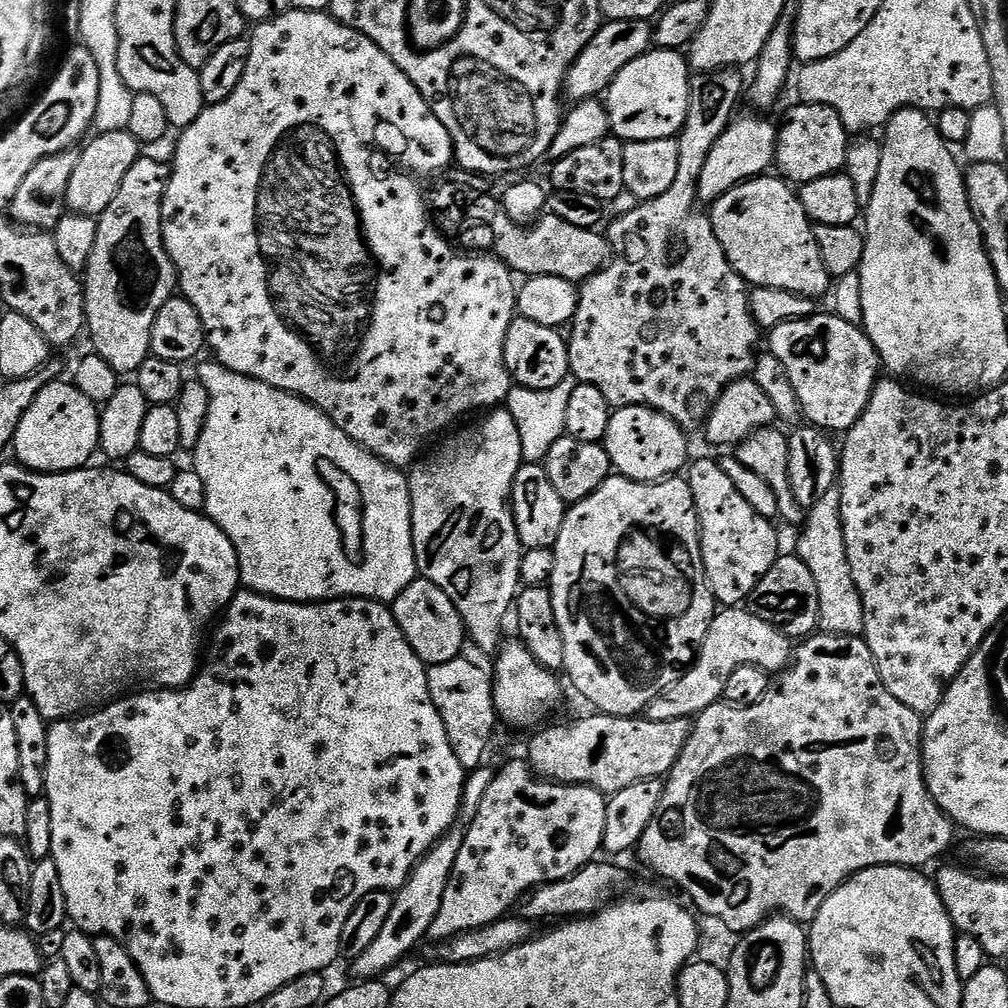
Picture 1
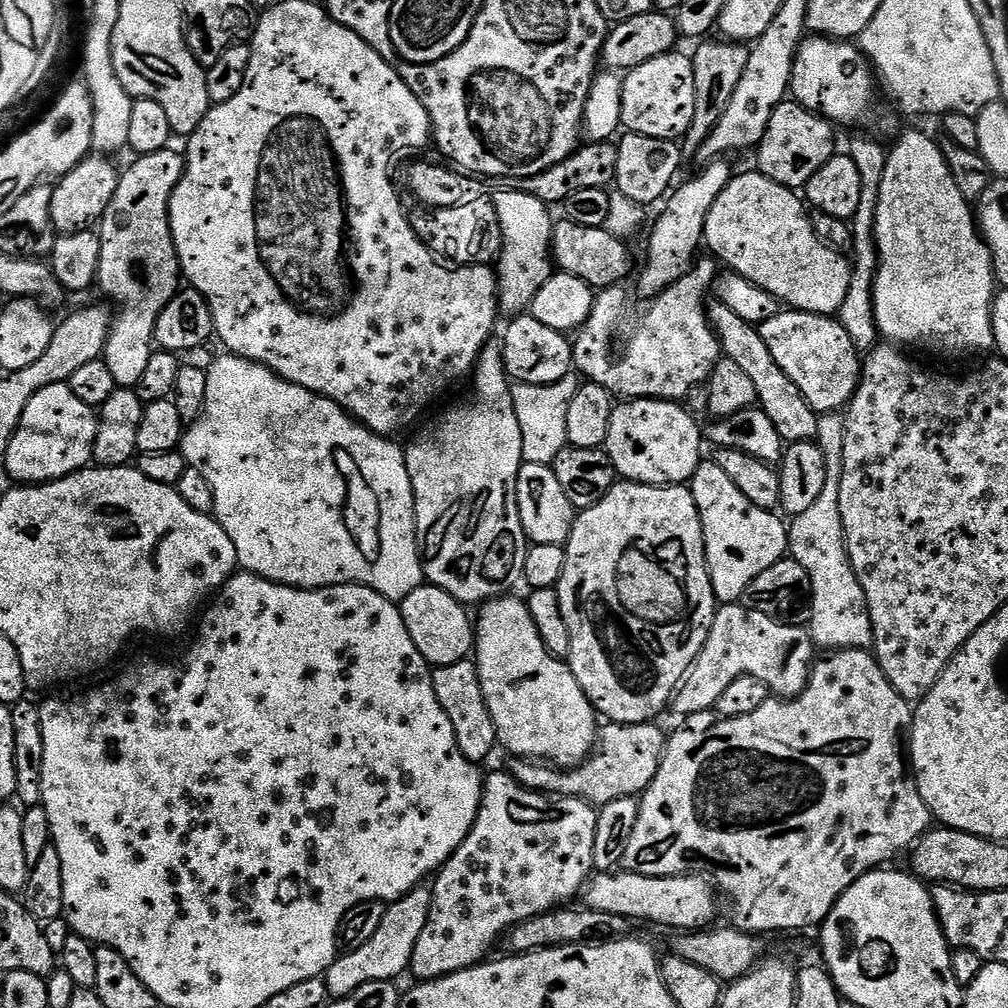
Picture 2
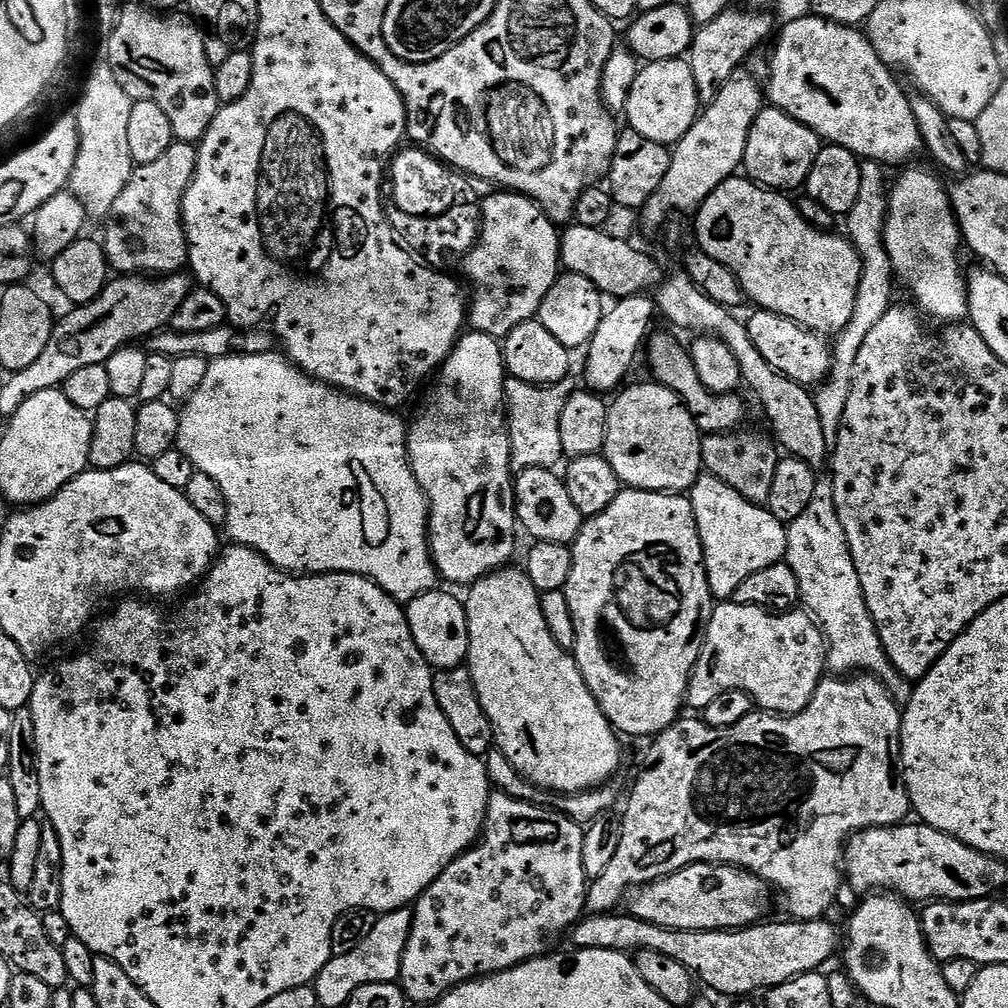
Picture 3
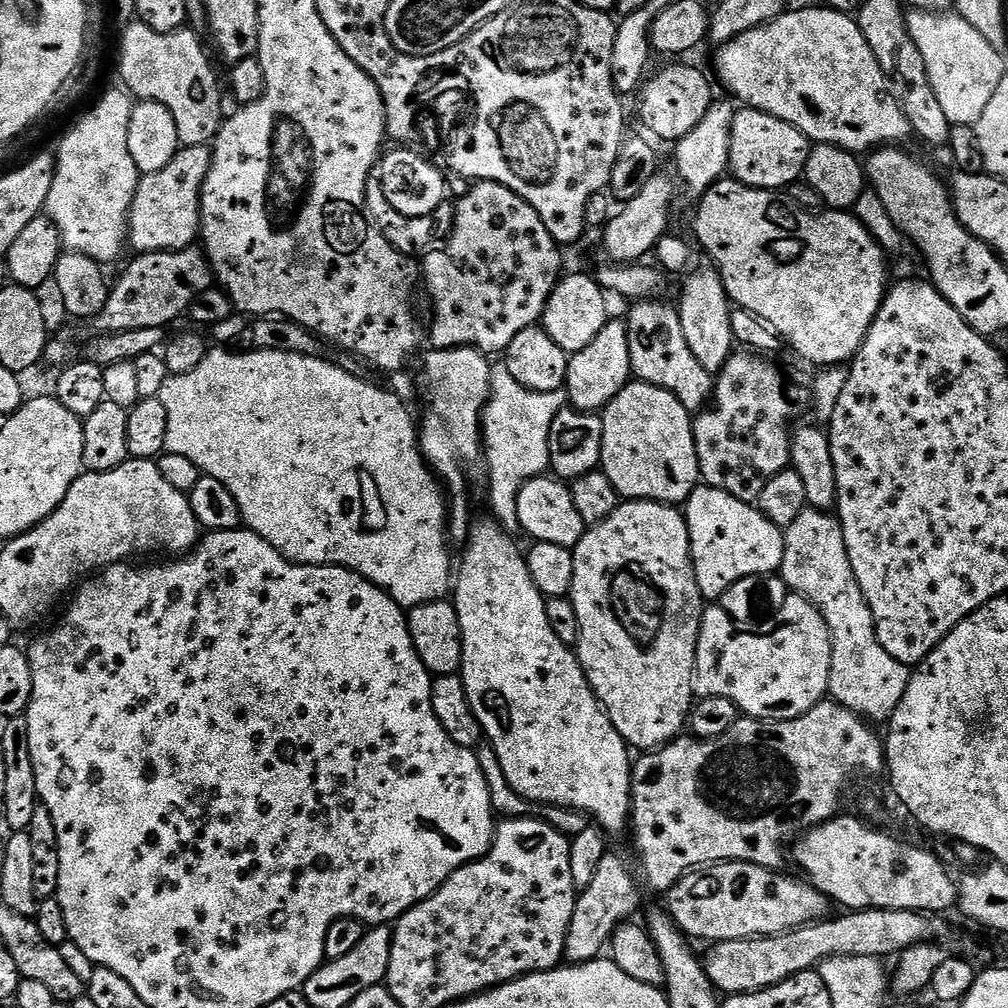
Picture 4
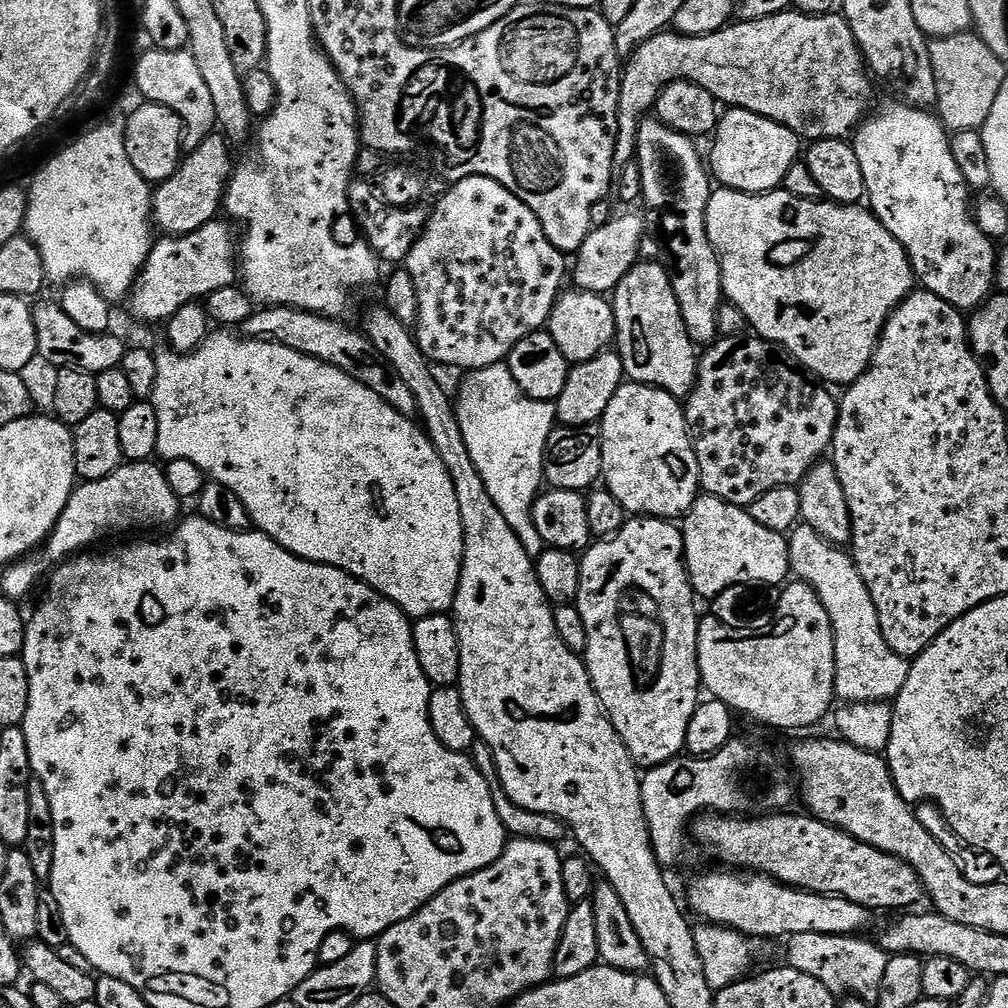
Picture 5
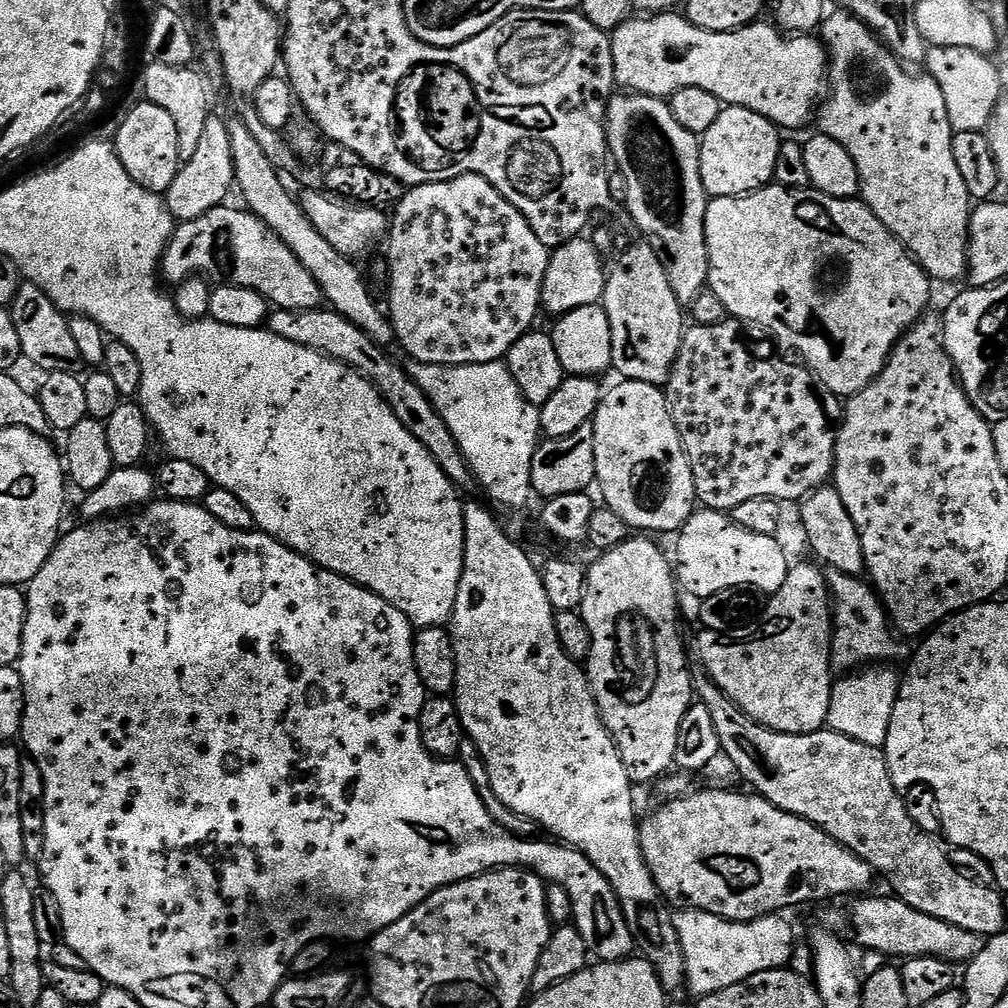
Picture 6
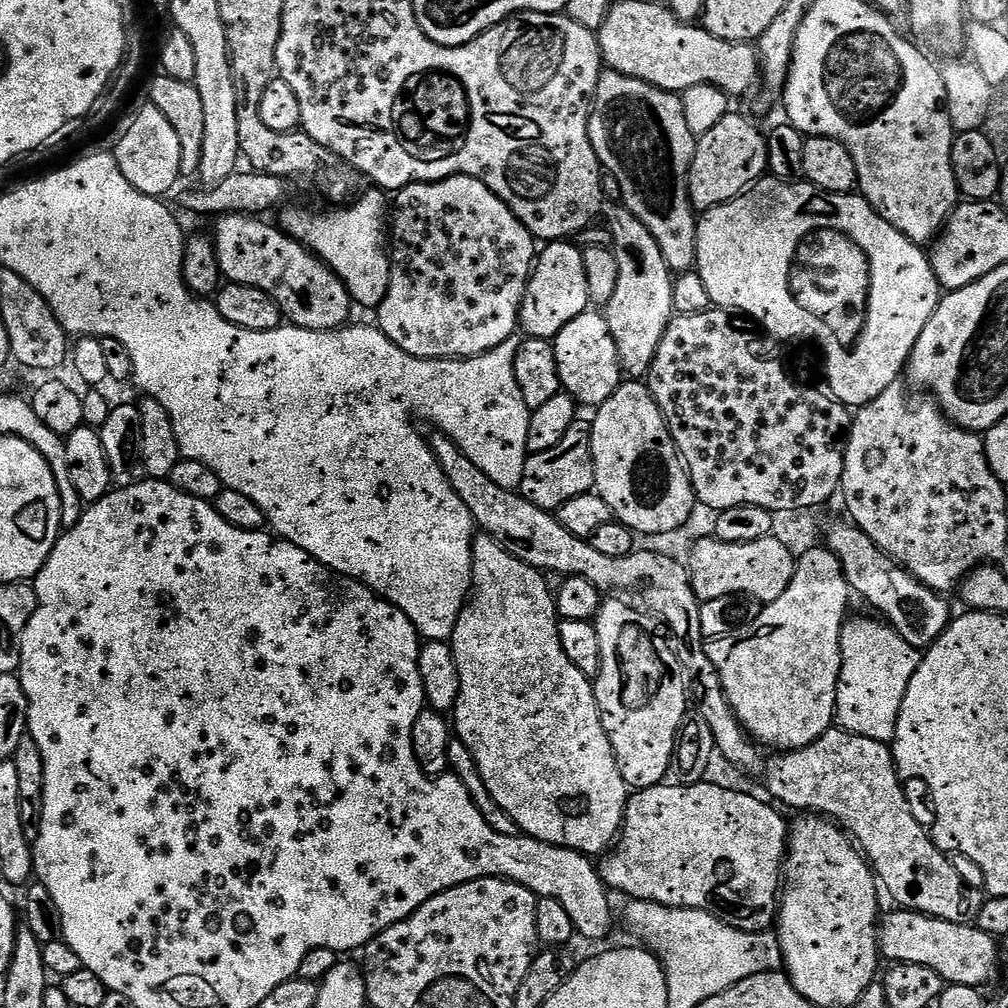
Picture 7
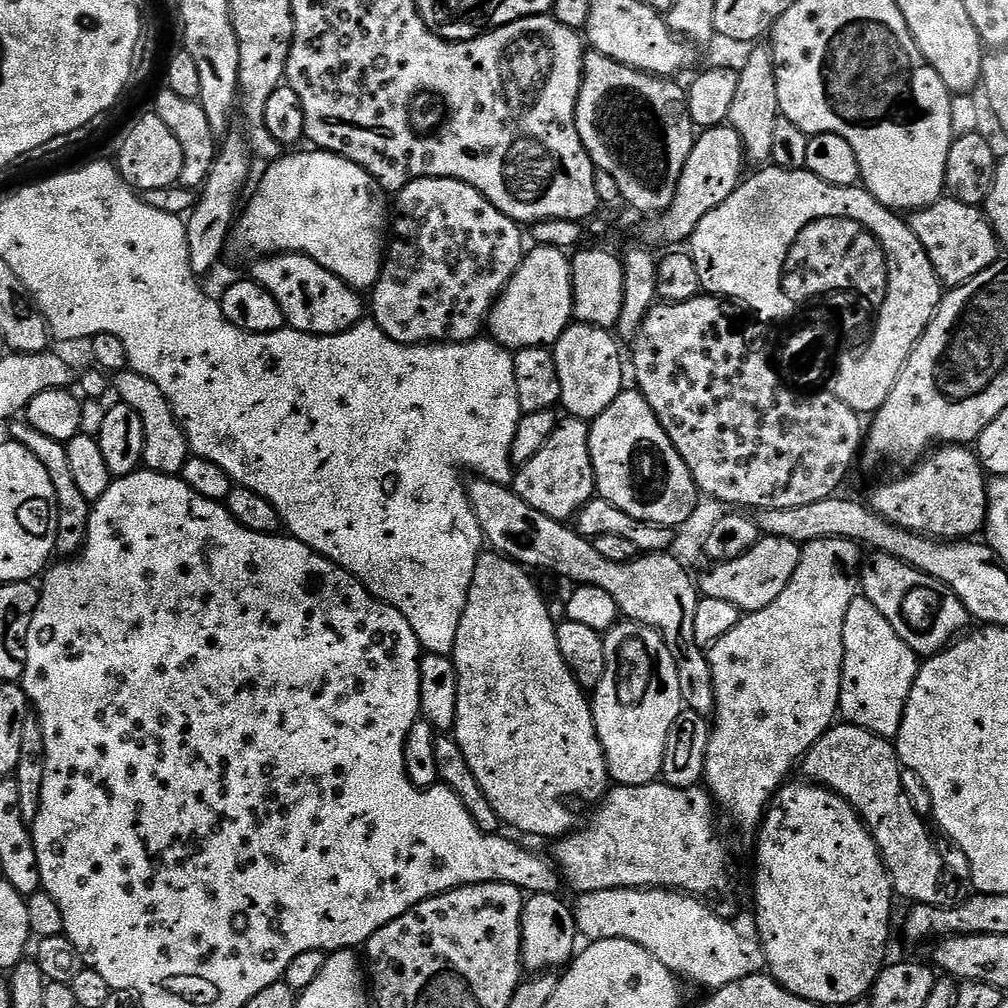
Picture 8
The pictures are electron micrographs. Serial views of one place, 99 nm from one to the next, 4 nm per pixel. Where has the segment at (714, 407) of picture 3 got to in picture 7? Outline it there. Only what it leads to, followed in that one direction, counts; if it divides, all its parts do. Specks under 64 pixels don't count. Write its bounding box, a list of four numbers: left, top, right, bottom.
[600,198,674,378]

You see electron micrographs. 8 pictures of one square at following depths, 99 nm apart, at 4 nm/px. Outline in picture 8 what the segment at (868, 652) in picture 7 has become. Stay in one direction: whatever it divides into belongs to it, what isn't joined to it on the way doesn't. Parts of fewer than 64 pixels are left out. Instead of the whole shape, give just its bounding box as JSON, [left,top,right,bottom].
[840,594,920,739]

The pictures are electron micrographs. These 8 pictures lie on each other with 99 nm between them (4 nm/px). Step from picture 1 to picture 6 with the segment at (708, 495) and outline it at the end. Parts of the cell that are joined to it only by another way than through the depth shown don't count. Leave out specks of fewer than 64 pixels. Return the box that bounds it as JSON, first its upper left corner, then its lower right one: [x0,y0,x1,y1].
[674,507,790,601]

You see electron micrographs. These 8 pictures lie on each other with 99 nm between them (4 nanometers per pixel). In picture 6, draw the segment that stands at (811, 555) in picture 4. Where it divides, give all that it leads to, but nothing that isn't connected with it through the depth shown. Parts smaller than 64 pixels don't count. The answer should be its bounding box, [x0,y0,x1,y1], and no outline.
[826,571,900,674]

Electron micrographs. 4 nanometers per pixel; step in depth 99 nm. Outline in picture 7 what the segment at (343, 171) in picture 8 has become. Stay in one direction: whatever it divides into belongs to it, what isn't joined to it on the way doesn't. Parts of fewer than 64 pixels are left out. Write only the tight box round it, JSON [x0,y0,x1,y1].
[278,186,392,310]

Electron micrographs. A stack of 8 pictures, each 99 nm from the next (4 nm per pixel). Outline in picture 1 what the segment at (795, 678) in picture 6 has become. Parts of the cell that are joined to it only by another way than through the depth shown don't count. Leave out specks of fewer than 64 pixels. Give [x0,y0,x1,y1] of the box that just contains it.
[646,606,794,720]

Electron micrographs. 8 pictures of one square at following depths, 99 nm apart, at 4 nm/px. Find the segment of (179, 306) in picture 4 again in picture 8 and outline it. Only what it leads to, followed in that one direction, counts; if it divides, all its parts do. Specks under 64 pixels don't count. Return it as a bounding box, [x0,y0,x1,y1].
[251,252,366,336]

